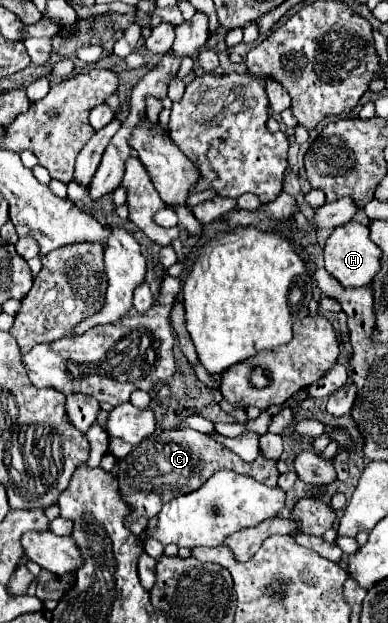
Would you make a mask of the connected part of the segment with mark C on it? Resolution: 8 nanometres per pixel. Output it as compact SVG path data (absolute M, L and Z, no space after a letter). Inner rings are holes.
M192 428L160 430L154 436L148 436L146 440L136 444L126 458L116 458L114 476L118 478L118 490L122 500L132 508L132 512L124 518L126 528L136 536L142 536L148 526L148 518L158 516L162 504L166 504L174 496L200 488L218 470L234 470L238 474L252 476L256 482L262 482L266 486L276 486L278 482L276 462L258 456L254 462L248 464L226 446Z

